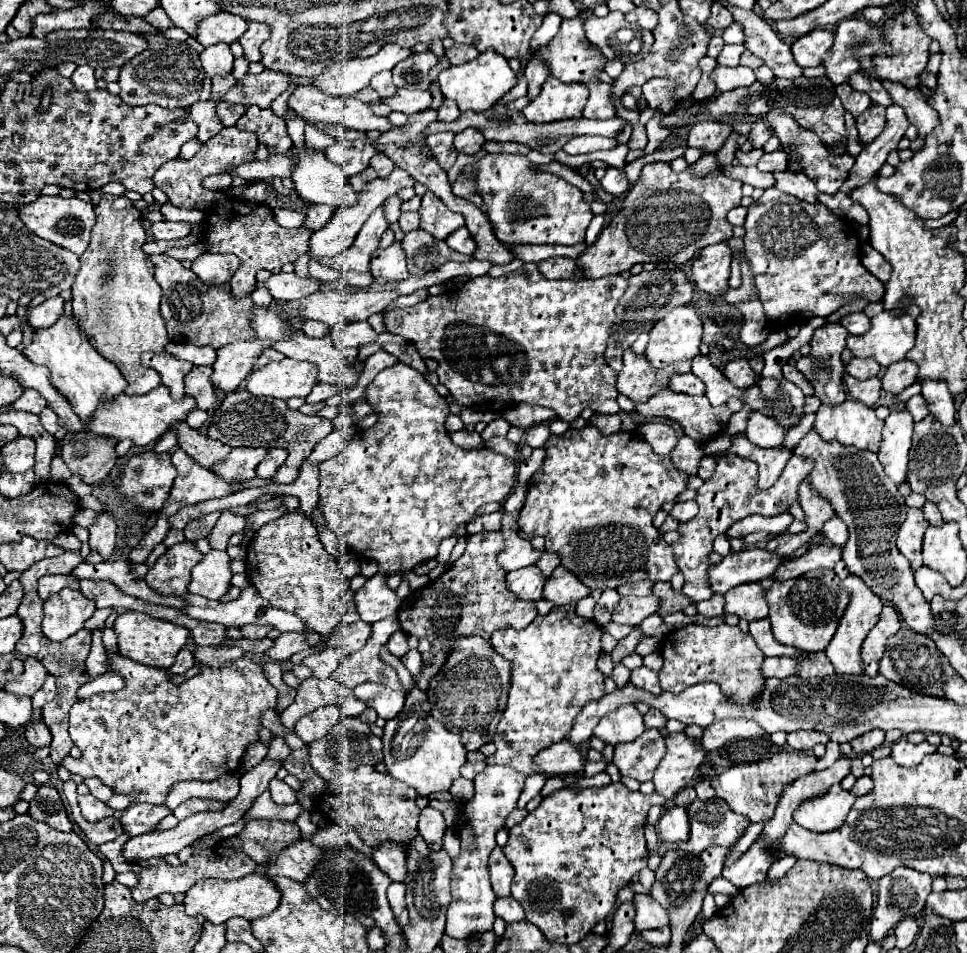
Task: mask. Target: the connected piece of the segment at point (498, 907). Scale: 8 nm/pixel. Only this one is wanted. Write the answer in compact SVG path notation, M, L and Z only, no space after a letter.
M513 897L497 899L497 901L495 901L495 915L499 915L501 919L505 919L507 923L525 919L525 911L521 909L521 905L519 905Z

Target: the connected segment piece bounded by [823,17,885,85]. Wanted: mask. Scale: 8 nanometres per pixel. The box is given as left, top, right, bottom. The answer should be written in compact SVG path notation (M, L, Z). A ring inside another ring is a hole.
M845 19L837 25L835 43L825 53L823 67L827 71L827 79L833 85L841 85L847 81L847 77L853 71L859 71L859 63L855 55L877 55L883 51L883 43L879 41L879 35L883 31L883 25L871 25L865 19Z

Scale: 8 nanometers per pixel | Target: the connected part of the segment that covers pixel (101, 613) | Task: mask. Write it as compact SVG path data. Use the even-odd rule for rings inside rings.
M121 607L97 609L97 611L93 613L93 617L87 621L85 627L87 627L89 631L93 631L93 629L97 629L97 627L105 627L105 621L107 621L107 617L109 617L111 613L116 612L119 616L126 611L126 609Z

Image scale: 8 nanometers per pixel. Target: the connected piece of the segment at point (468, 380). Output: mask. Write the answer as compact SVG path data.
M523 263L517 271L505 277L475 277L457 291L447 291L437 297L385 313L385 327L389 333L397 333L411 341L421 357L435 359L439 363L437 377L457 405L473 407L493 401L503 403L533 403L555 409L555 415L563 421L573 421L589 407L601 415L621 415L623 431L635 431L633 419L617 405L617 371L607 367L603 353L609 339L609 329L615 319L615 305L627 289L627 279L621 275L609 275L601 279L577 279L577 281L547 281L535 263Z

